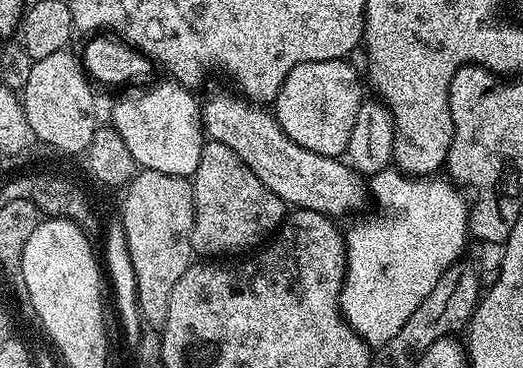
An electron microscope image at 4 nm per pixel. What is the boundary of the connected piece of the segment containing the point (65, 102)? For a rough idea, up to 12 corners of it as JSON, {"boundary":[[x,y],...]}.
{"boundary":[[71,50],[35,61],[21,90],[40,145],[86,153],[95,92]]}

